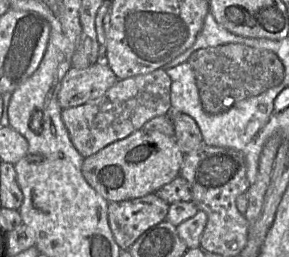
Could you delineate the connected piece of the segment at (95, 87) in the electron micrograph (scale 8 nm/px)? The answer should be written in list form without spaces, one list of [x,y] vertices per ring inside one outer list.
[[[106,62],[86,68],[71,67],[62,79],[58,101],[62,109],[98,98],[119,80]]]

